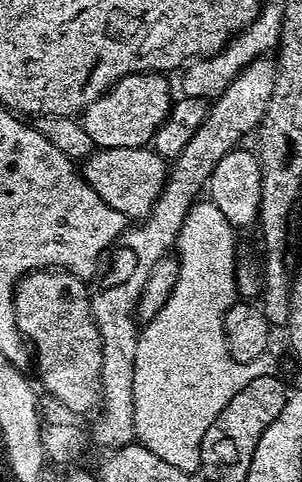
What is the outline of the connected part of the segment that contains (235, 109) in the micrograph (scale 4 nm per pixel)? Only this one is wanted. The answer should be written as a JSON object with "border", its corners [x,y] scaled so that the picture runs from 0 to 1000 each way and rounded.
{"border":[[[887,114],[858,118],[831,127],[722,195],[692,216],[689,237],[669,257],[566,336],[550,359],[543,392],[503,423],[503,436],[477,452],[427,465],[437,469],[401,492],[394,485],[381,494],[358,552],[315,568],[318,593],[301,593],[291,627],[305,639],[305,660],[331,689],[338,761],[325,793],[325,855],[315,859],[318,876],[305,882],[305,907],[325,921],[348,923],[348,934],[368,936],[394,932],[401,923],[434,923],[450,902],[437,817],[444,737],[457,728],[450,639],[460,637],[464,614],[503,575],[503,556],[553,529],[556,517],[563,525],[579,510],[583,485],[603,479],[603,463],[623,436],[666,407],[709,346],[722,346],[722,330],[735,330],[735,322],[748,322],[765,309],[785,307],[818,276],[821,282],[844,278],[881,230],[881,214],[894,214],[911,154],[911,124]]]}

